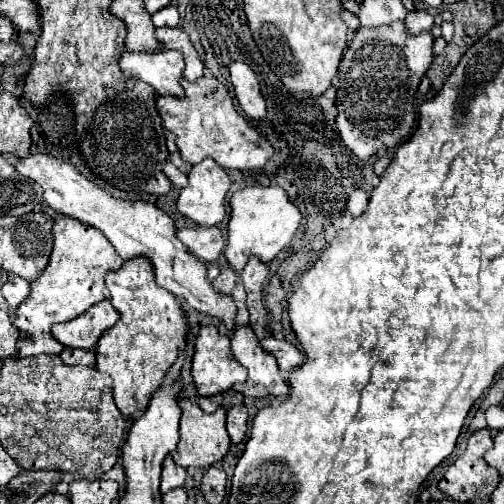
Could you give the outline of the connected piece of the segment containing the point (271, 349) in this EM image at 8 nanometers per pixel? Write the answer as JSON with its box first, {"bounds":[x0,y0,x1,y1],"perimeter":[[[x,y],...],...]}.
{"bounds":[259,336,305,372],"perimeter":[[[267,336],[259,344],[261,344],[261,348],[265,352],[269,352],[269,354],[275,356],[281,372],[291,372],[291,370],[295,370],[297,366],[303,364],[305,356],[293,344],[289,344],[287,340],[277,340],[273,336]]]}

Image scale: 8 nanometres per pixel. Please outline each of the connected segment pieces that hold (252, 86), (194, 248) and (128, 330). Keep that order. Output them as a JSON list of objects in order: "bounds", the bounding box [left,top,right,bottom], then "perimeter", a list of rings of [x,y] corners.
[{"bounds":[229,62,265,120],"perimeter":[[[233,62],[229,66],[231,74],[231,84],[235,98],[241,106],[241,110],[251,118],[251,120],[263,120],[265,118],[265,100],[259,92],[259,82],[253,74],[253,70],[243,64],[243,62]]]},{"bounds":[177,228,225,262],"perimeter":[[[181,228],[177,230],[177,238],[187,246],[187,250],[205,260],[215,262],[225,246],[225,238],[219,228]]]},{"bounds":[95,260,189,418],"perimeter":[[[127,260],[119,270],[107,274],[105,284],[111,296],[111,304],[121,314],[121,318],[99,338],[95,348],[95,368],[111,376],[117,410],[125,418],[133,418],[135,412],[147,408],[151,394],[159,388],[163,376],[175,364],[179,346],[185,342],[189,328],[183,320],[183,310],[175,296],[157,286],[149,260]]]}]

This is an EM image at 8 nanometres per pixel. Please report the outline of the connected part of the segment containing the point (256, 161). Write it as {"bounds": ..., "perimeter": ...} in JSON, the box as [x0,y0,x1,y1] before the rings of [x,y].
{"bounds":[157,76,273,170],"perimeter":[[[203,76],[195,82],[181,78],[181,86],[185,90],[183,98],[163,94],[157,98],[157,108],[165,128],[175,134],[175,144],[185,162],[199,164],[203,158],[213,158],[225,170],[253,170],[265,166],[273,156],[273,148],[235,110],[227,88],[217,78]]]}

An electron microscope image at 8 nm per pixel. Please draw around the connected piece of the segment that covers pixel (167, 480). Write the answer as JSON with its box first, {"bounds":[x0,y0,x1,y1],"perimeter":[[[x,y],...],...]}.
{"bounds":[159,456,187,494],"perimeter":[[[167,456],[167,458],[163,460],[163,472],[161,472],[161,486],[159,486],[161,494],[165,494],[165,492],[169,492],[169,490],[173,490],[173,488],[183,486],[185,476],[187,476],[187,474],[185,474],[185,468],[181,468],[179,464],[175,464],[173,458]]]}

